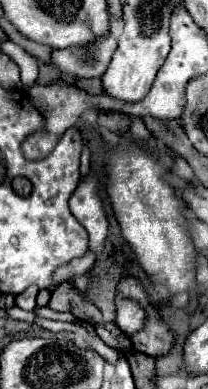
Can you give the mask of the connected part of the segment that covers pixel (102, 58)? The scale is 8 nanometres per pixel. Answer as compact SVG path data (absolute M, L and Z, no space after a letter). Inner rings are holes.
M111 34L87 46L53 50L53 64L61 70L61 80L73 84L79 78L101 78L111 62L117 42Z

